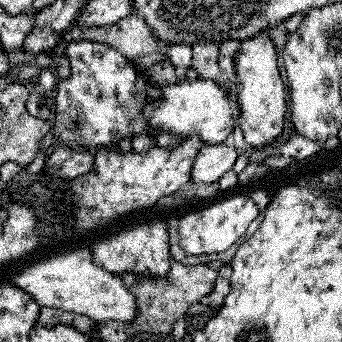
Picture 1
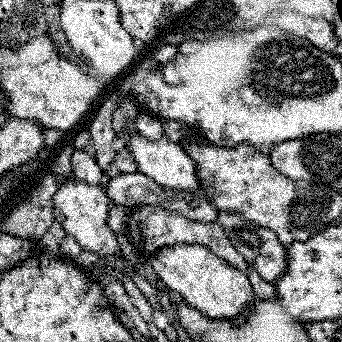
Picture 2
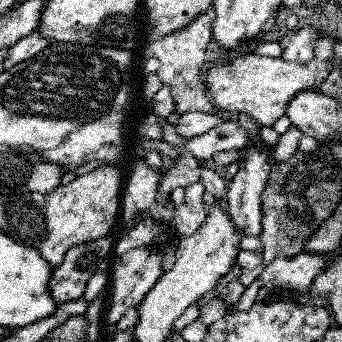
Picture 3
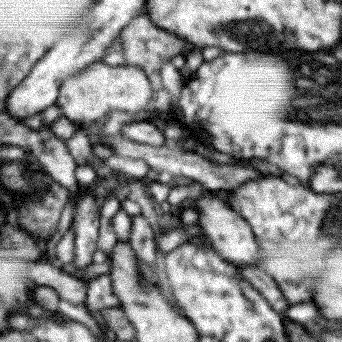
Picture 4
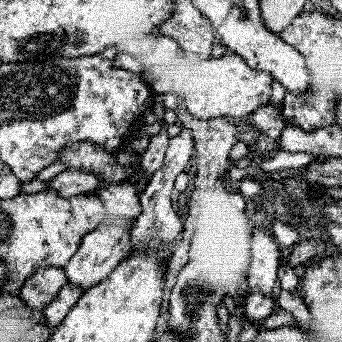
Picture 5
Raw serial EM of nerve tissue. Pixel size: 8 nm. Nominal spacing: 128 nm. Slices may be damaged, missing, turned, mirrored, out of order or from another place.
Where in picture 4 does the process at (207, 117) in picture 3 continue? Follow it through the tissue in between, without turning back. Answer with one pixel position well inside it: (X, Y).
(146, 133)

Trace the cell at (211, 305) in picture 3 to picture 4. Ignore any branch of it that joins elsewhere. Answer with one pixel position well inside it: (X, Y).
(114, 318)

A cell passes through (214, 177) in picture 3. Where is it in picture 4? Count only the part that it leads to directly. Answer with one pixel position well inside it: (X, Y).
(106, 241)

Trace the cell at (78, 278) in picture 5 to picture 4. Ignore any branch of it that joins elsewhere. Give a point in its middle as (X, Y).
(229, 236)

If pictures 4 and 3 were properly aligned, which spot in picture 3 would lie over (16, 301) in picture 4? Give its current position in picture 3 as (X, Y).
(313, 300)

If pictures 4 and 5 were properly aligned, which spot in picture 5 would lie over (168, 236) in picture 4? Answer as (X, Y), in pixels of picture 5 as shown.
(173, 236)

